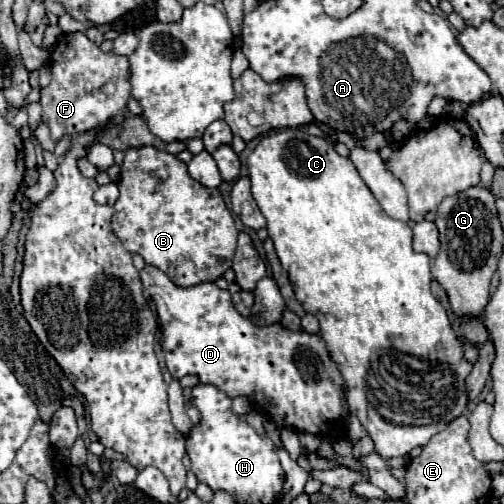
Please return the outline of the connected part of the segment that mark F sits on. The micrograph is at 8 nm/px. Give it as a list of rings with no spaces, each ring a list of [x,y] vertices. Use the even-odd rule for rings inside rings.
[[[67,33],[51,49],[51,83],[41,89],[43,121],[49,125],[51,139],[83,133],[105,121],[123,115],[129,101],[129,59],[113,51],[105,53],[85,33]]]

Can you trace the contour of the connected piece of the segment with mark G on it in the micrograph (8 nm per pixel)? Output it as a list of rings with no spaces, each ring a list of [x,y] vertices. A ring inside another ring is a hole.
[[[481,185],[447,197],[437,209],[435,221],[441,235],[441,249],[431,265],[431,275],[449,295],[449,303],[457,315],[471,313],[479,317],[489,301],[489,281],[497,269],[503,245],[503,229],[495,209],[495,197]]]

